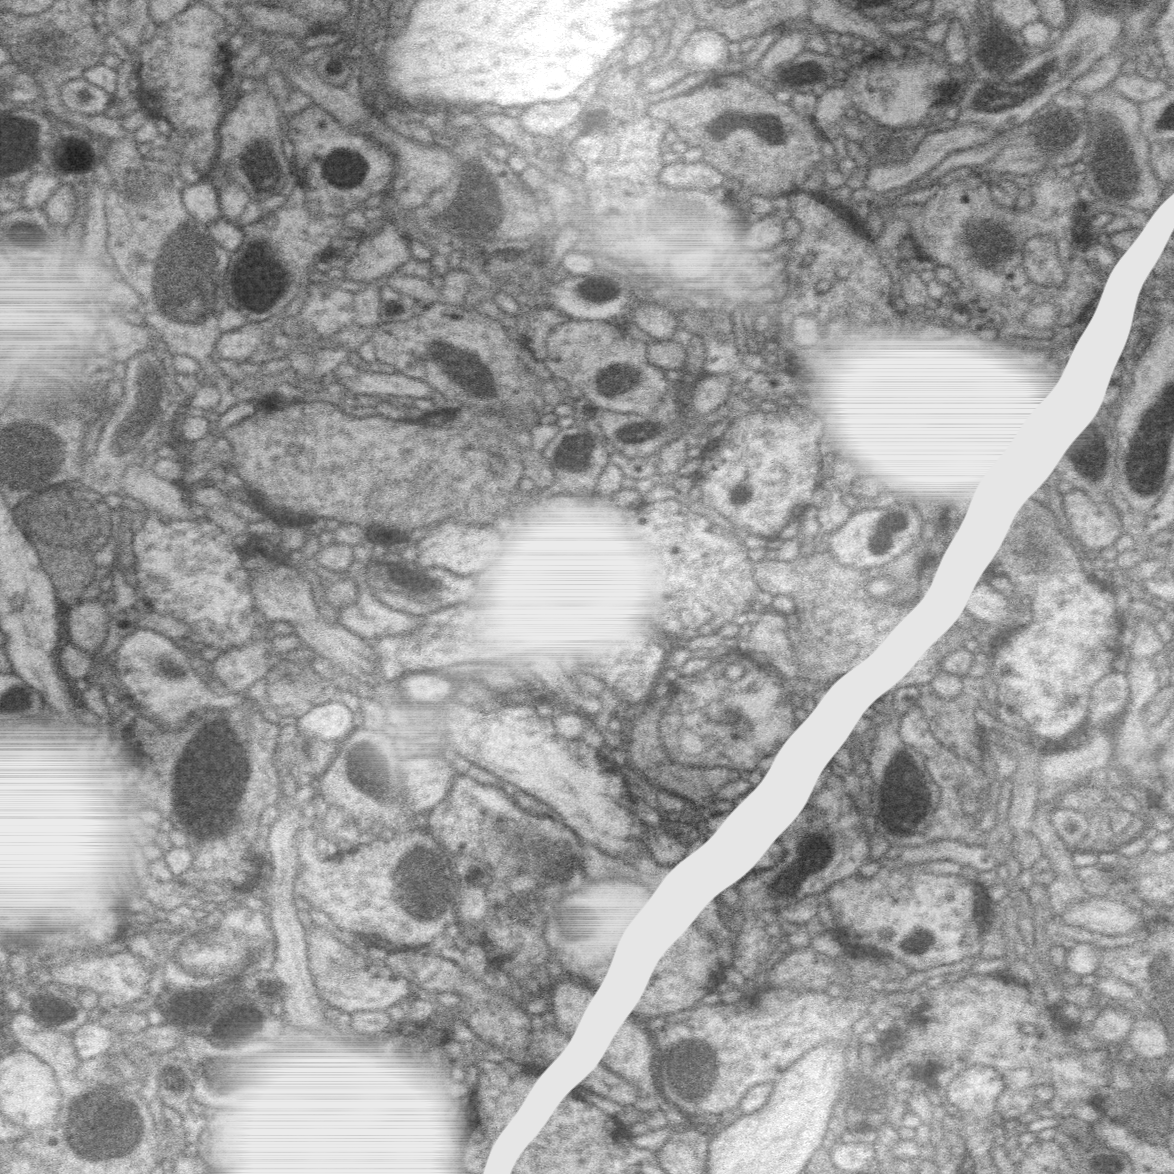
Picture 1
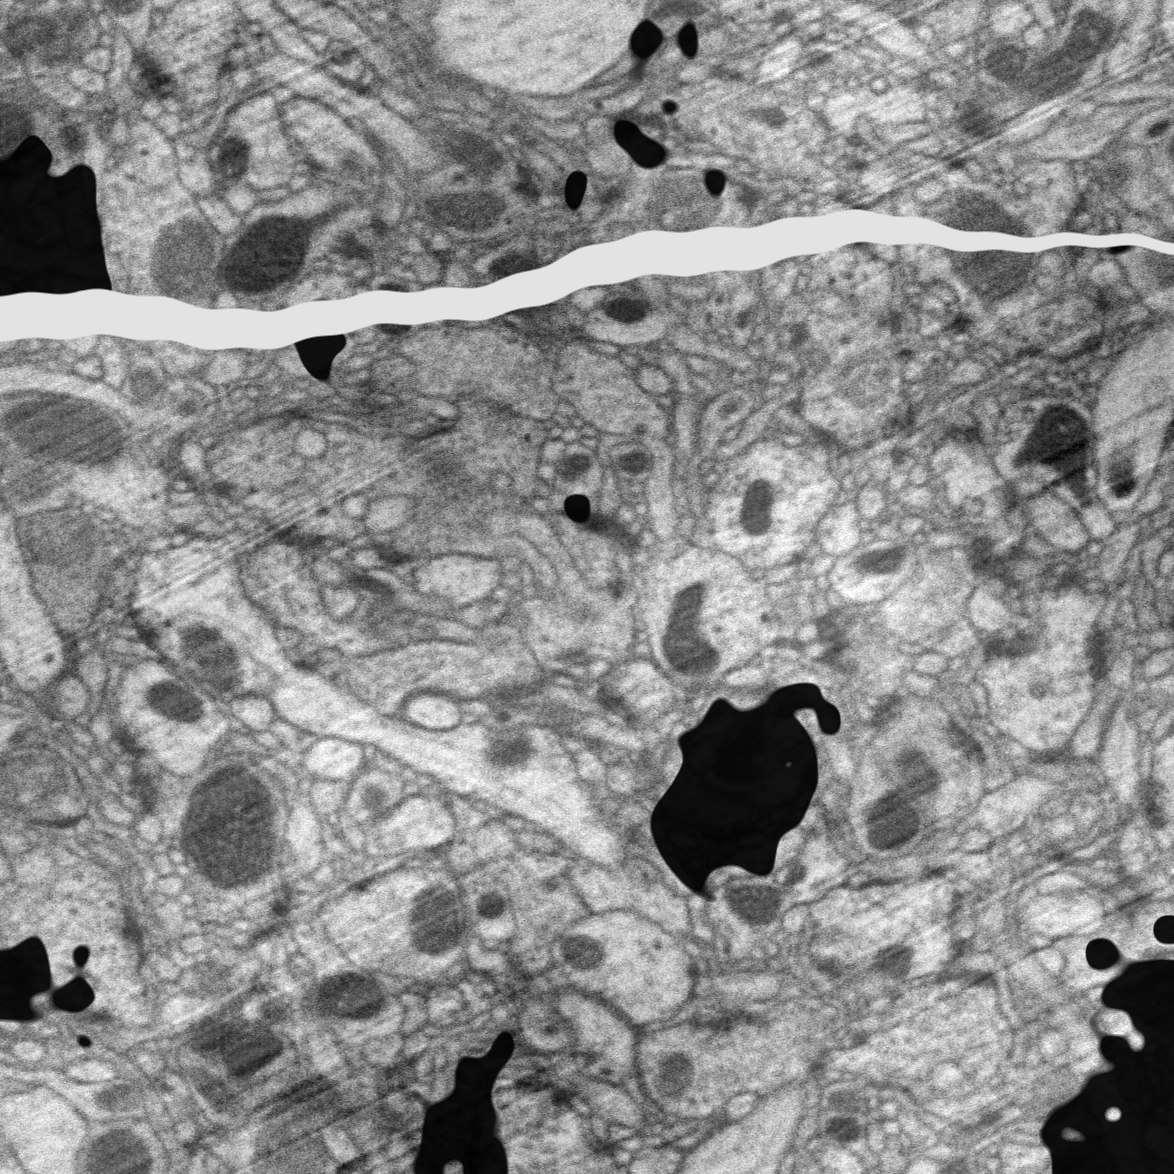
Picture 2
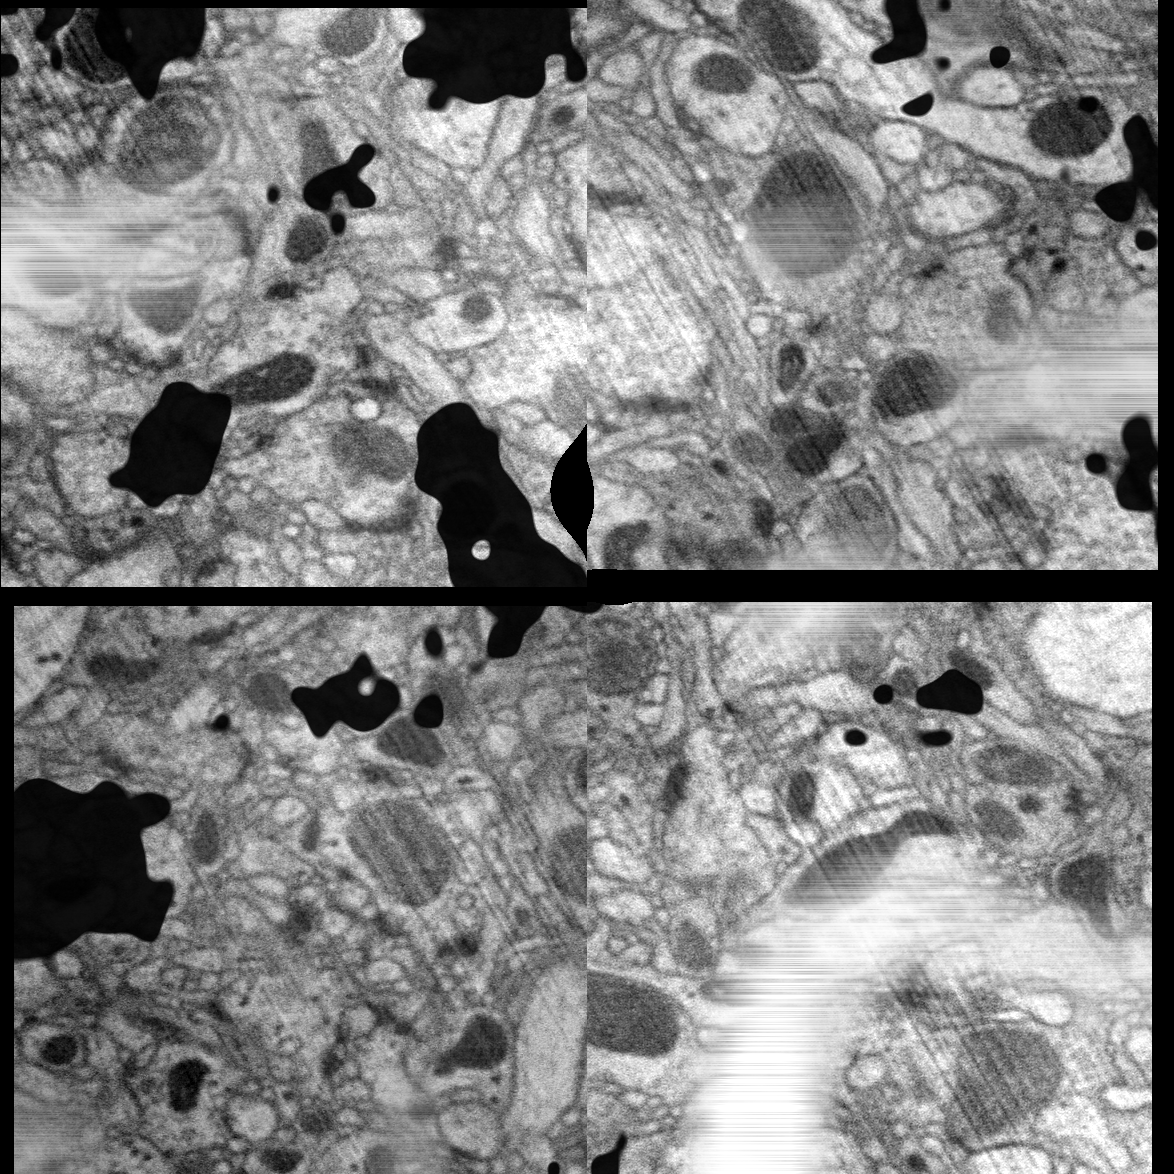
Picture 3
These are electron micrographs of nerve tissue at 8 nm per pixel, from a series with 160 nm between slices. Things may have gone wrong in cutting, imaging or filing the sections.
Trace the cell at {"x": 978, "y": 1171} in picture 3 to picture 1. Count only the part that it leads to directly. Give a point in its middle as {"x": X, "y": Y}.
{"x": 466, "y": 550}

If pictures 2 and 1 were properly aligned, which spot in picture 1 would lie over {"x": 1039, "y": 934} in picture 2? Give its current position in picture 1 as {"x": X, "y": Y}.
{"x": 1056, "y": 933}

